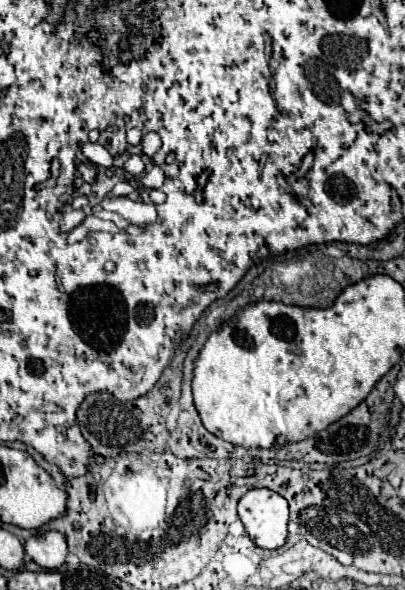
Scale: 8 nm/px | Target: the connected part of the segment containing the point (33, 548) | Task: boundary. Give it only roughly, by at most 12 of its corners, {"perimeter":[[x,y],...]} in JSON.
{"perimeter":[[46,531],[24,543],[26,555],[58,569],[68,555],[64,533]]}

